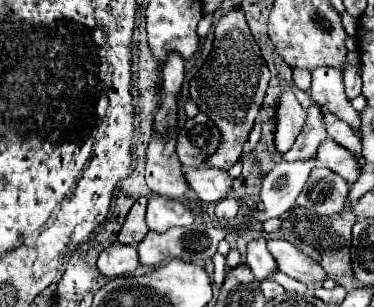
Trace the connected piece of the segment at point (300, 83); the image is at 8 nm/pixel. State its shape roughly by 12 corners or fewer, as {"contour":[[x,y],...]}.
{"contour":[[293,68],[293,84],[309,92],[311,72]]}

